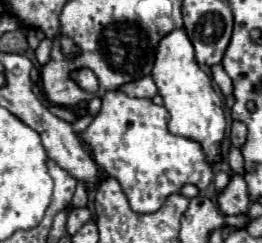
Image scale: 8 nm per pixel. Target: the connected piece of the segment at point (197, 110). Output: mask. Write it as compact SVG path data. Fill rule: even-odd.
M176 29L160 41L154 69L152 69L152 79L158 87L160 97L164 99L164 107L170 113L168 131L200 143L204 157L210 165L220 163L224 159L222 141L226 133L226 117L222 111L222 99L214 91L210 77L198 67L194 59L194 47L190 39L186 37L184 29Z

